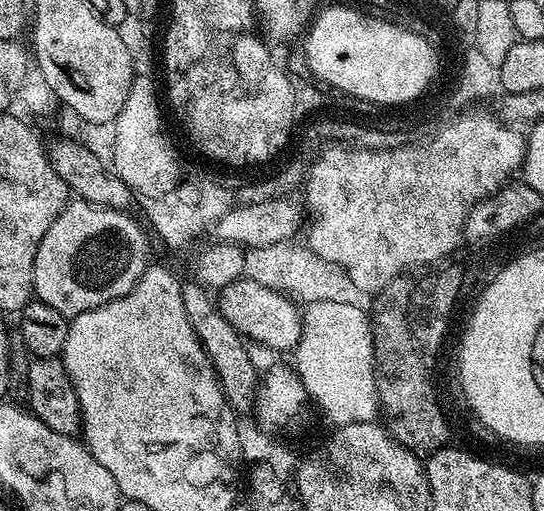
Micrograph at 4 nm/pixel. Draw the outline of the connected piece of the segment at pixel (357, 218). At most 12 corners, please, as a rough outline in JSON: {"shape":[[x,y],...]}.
{"shape":[[481,110],[433,141],[331,144],[307,245],[355,288],[448,259],[526,139]]}

